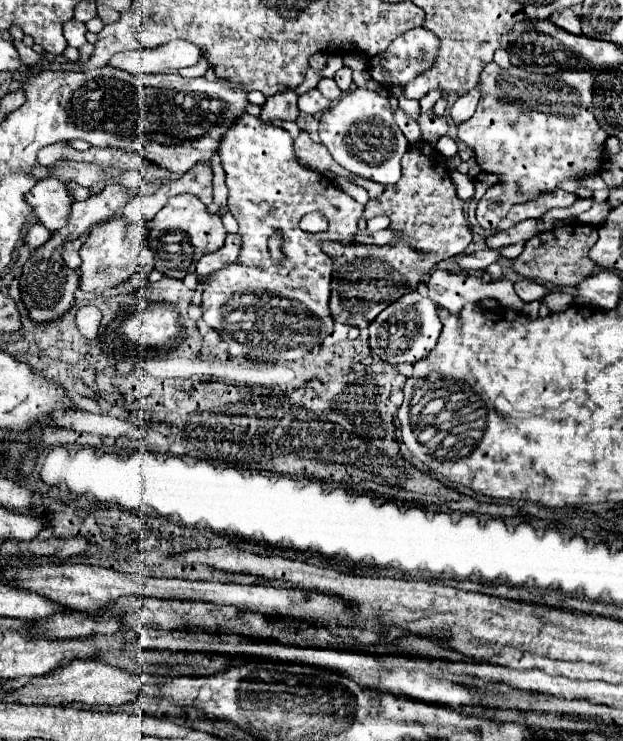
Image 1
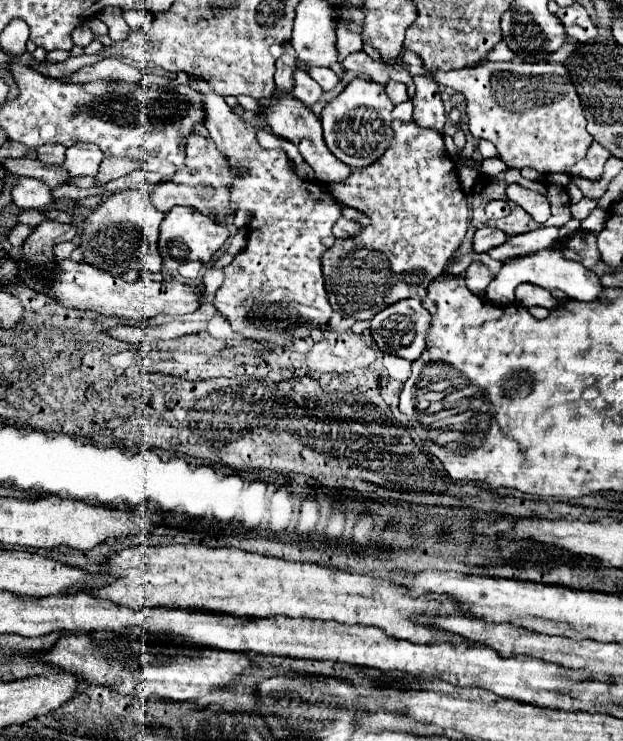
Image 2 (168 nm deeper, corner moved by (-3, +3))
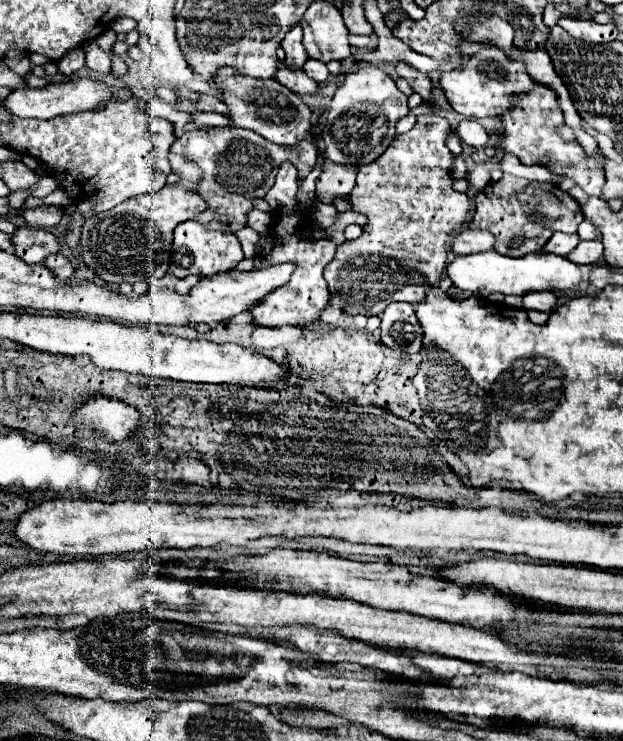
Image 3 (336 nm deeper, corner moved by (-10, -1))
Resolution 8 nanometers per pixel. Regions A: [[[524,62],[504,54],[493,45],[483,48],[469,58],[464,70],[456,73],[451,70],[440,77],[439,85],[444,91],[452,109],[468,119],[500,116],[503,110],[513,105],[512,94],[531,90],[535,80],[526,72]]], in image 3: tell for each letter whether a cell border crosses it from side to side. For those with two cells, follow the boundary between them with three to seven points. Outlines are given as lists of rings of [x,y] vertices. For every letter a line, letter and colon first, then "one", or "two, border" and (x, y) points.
A: one

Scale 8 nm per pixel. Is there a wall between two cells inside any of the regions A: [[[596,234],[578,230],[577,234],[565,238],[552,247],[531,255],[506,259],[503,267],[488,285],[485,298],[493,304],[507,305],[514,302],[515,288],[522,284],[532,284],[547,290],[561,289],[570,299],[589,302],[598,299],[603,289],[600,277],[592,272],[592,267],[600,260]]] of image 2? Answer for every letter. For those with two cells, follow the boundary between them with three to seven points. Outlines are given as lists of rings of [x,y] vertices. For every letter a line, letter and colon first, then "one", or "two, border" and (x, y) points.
A: two, border (557, 243), (561, 252), (566, 257), (577, 260), (590, 270)

